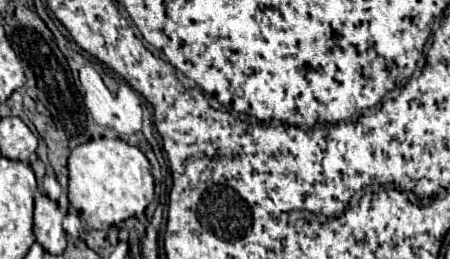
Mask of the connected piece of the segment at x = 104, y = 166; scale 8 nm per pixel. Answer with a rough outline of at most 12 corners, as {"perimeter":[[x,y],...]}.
{"perimeter":[[90,139],[68,157],[70,205],[90,229],[142,215],[146,155]]}

